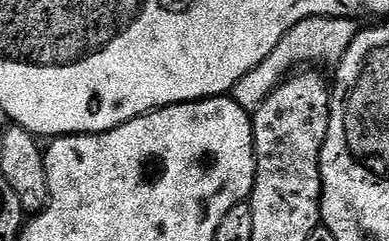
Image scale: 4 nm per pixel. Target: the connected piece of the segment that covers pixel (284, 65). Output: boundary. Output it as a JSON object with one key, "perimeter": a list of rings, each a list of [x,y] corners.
{"perimeter":[[[313,17],[304,19],[304,23],[296,23],[296,27],[292,27],[292,31],[288,31],[288,35],[280,39],[280,43],[276,43],[276,51],[272,51],[272,55],[268,55],[268,59],[264,59],[260,67],[248,71],[248,75],[244,75],[244,79],[236,83],[232,91],[234,101],[240,103],[240,107],[244,107],[247,111],[253,111],[262,106],[268,94],[277,85],[282,84],[287,74],[295,67],[337,66],[353,43],[354,36],[360,31],[359,26],[354,25],[357,24],[348,17]]]}

